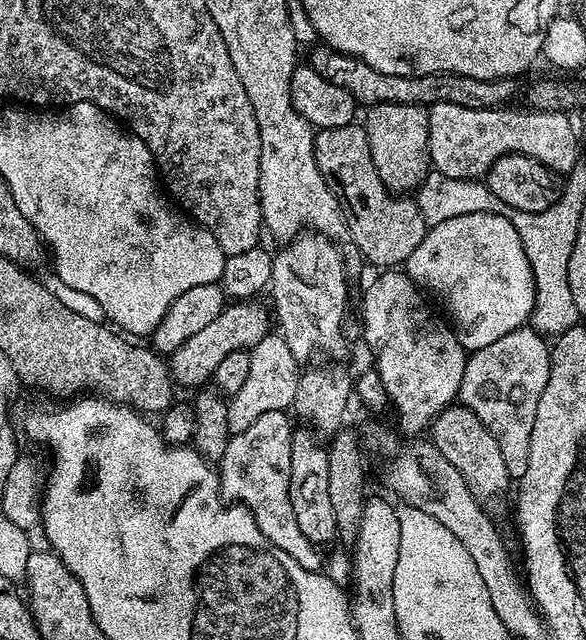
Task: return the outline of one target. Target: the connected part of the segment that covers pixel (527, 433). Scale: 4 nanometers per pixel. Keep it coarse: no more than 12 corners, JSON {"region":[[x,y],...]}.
{"region":[[531,327],[474,350],[458,400],[497,439],[513,479],[551,350]]}

